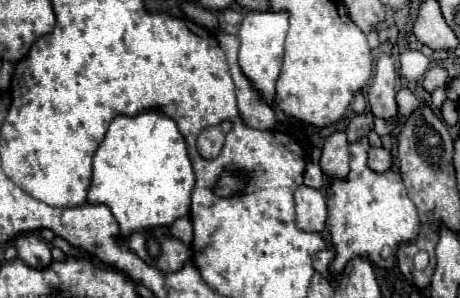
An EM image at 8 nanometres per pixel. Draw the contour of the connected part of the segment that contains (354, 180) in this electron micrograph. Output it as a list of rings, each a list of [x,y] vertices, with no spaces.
[[[367,138],[349,144],[351,152],[351,172],[347,180],[333,180],[327,190],[327,208],[329,208],[329,232],[335,248],[335,258],[329,264],[331,276],[337,276],[345,264],[355,256],[365,256],[375,262],[379,268],[391,268],[395,256],[383,258],[381,252],[385,246],[397,248],[399,242],[415,238],[419,232],[417,208],[409,200],[399,172],[375,174],[367,166]]]

